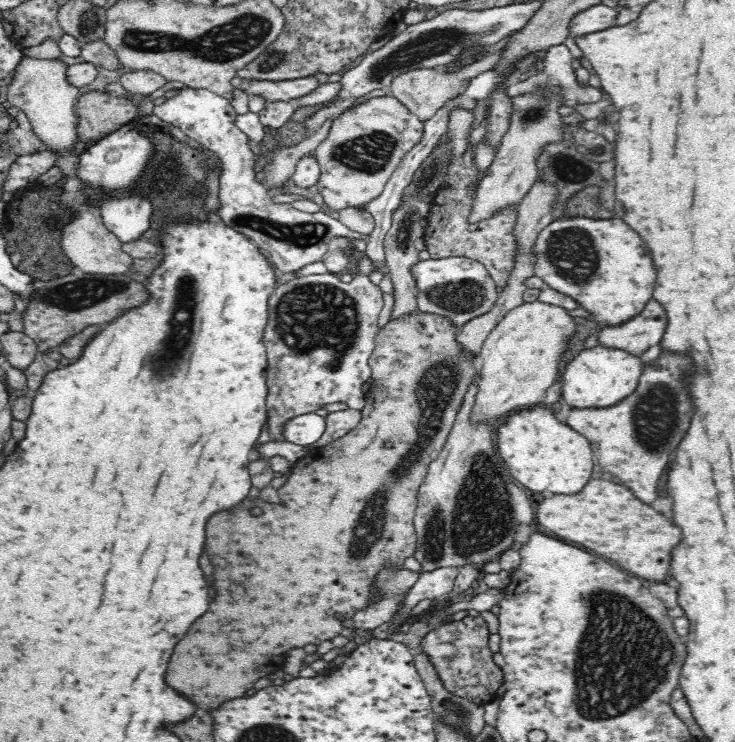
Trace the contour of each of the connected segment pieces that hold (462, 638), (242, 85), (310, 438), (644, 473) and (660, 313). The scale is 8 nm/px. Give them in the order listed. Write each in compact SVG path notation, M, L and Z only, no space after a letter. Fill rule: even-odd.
M466 615L462 620L434 626L419 646L448 691L481 706L493 700L503 684L503 669L493 661L493 653L488 648L489 634L486 621L480 615Z
M238 75L234 76L230 83L233 84L233 88L239 88L248 95L258 94L268 102L276 102L276 100L282 100L286 102L293 102L297 98L302 98L310 92L314 92L320 82L312 76L306 78L295 78L286 80L250 80L240 78Z
M316 413L302 414L286 422L282 435L284 440L313 447L317 440L326 432L326 419Z
M664 351L652 364L644 364L639 386L631 396L606 408L570 408L565 421L582 436L588 436L598 464L618 476L644 504L652 504L658 498L662 470L666 470L670 452L676 450L692 418L692 402L680 380L684 368L688 368L684 356L672 356ZM598 442L606 456L598 456Z
M650 300L646 308L620 326L606 326L597 334L600 346L622 350L640 357L662 341L666 328L664 308Z

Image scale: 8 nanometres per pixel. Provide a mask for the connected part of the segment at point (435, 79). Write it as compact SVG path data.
M500 51L486 55L480 61L468 64L468 66L454 73L437 68L408 70L408 72L403 72L396 78L393 78L387 90L392 97L397 98L411 113L414 113L420 121L426 122L426 120L434 117L434 114L438 112L439 108L444 106L445 102L462 94L471 78L482 74L484 71L492 70L498 60L500 60Z

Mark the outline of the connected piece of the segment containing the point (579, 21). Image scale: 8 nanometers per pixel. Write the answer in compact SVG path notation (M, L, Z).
M600 3L578 12L570 22L572 30L568 33L568 38L564 40L563 44L568 47L572 57L580 59L584 56L583 51L575 42L576 36L584 36L584 34L612 28L616 22L616 9Z

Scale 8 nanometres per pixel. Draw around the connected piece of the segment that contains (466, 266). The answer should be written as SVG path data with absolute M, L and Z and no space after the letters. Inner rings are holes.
M466 257L431 258L419 260L411 269L418 287L418 310L445 316L459 328L476 316L490 312L498 300L497 284L481 262Z

